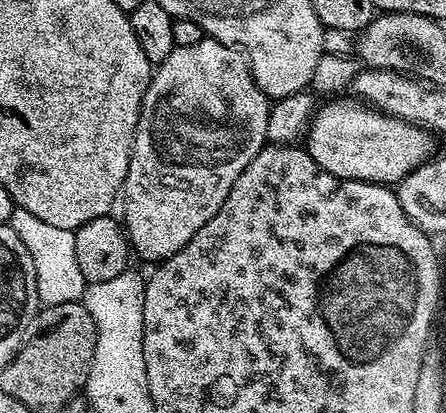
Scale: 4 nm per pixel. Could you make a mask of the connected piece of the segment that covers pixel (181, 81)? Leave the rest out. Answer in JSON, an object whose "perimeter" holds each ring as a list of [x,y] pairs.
{"perimeter":[[[205,35],[201,41],[193,43],[190,47],[176,47],[174,51],[170,51],[170,55],[162,64],[155,66],[152,82],[148,85],[146,95],[142,99],[136,138],[130,155],[130,167],[122,190],[122,205],[124,201],[122,224],[128,234],[131,252],[135,256],[137,253],[142,260],[152,261],[151,263],[165,261],[170,255],[182,251],[182,247],[186,247],[186,243],[190,243],[190,239],[194,239],[194,235],[198,235],[198,231],[202,231],[202,227],[206,227],[206,223],[210,223],[210,219],[214,219],[218,207],[222,207],[226,195],[230,195],[230,187],[234,187],[234,179],[238,179],[238,175],[242,175],[242,171],[246,171],[246,163],[250,163],[250,159],[254,159],[254,155],[258,155],[258,151],[264,148],[268,141],[269,108],[270,99],[252,78],[248,58],[239,49],[231,45],[223,45],[221,41],[216,41],[213,37]]]}

